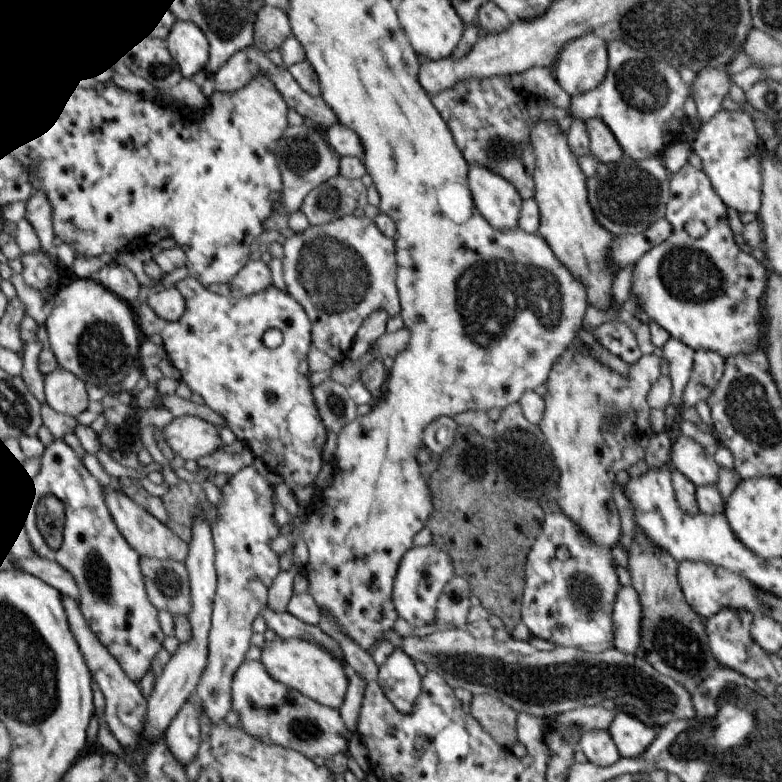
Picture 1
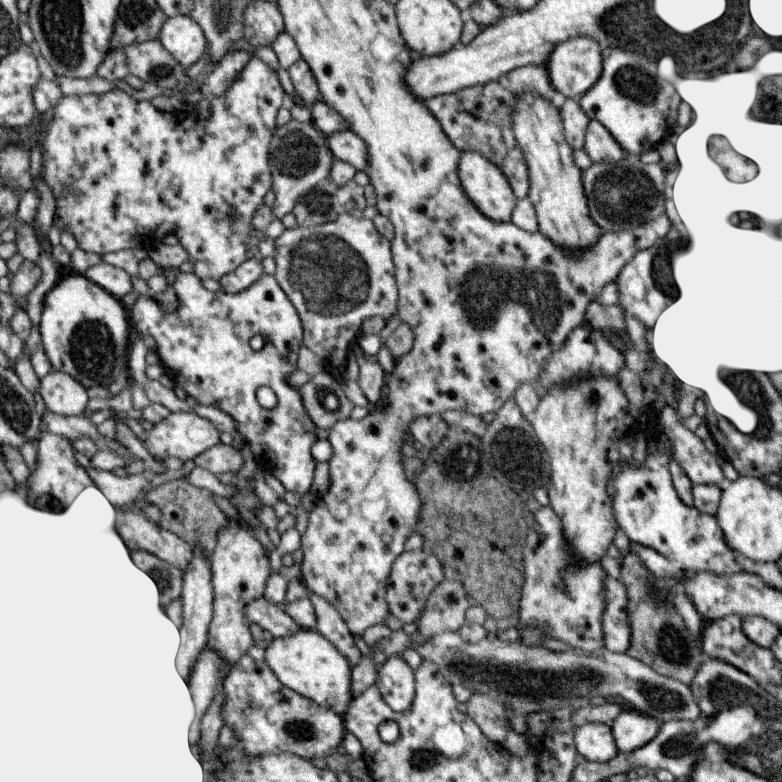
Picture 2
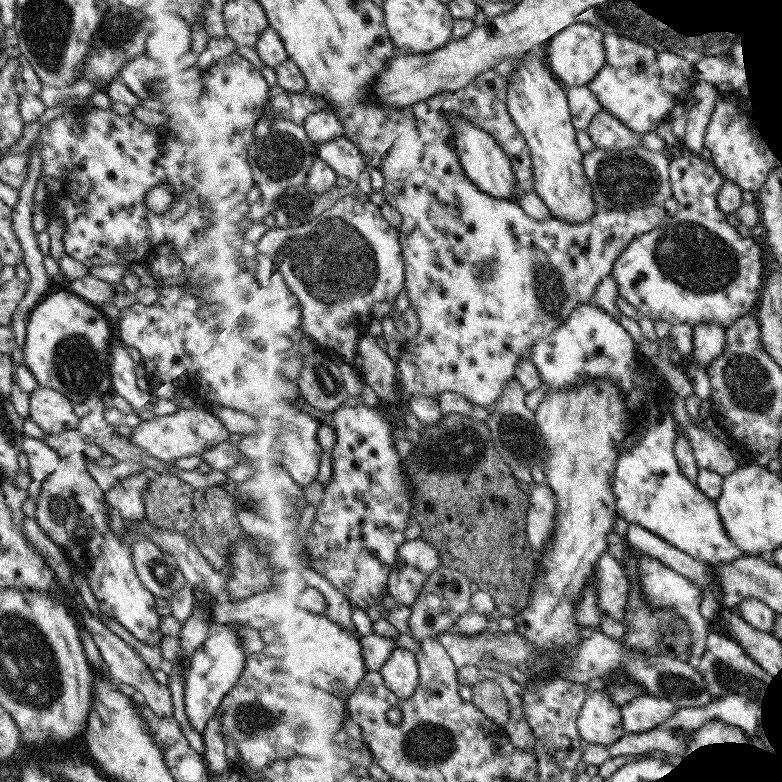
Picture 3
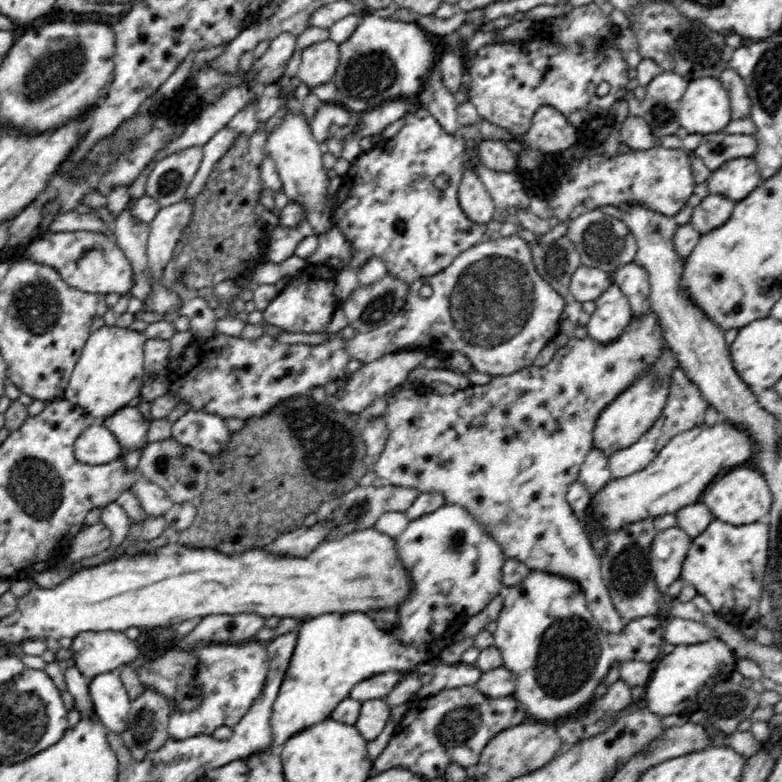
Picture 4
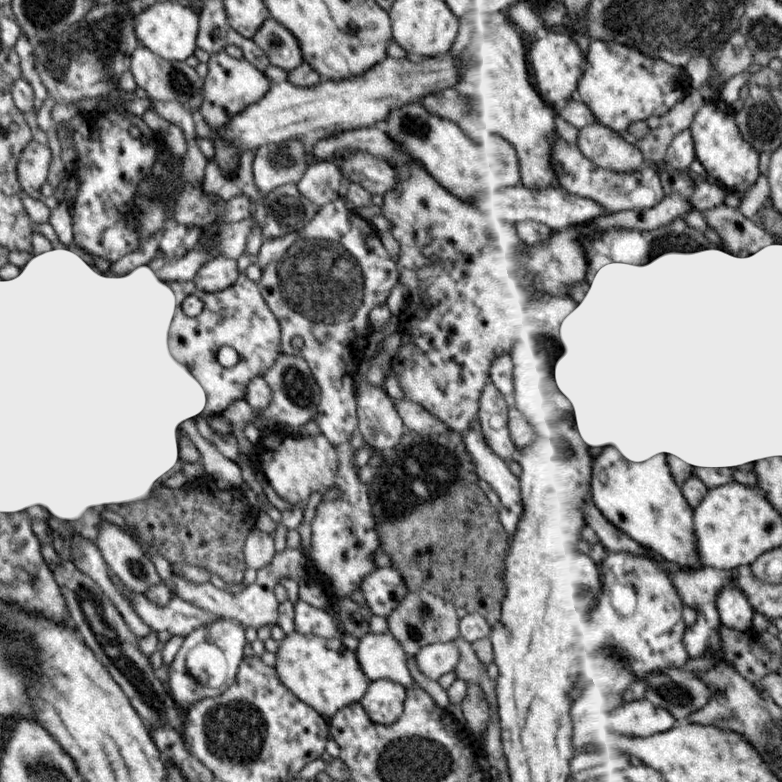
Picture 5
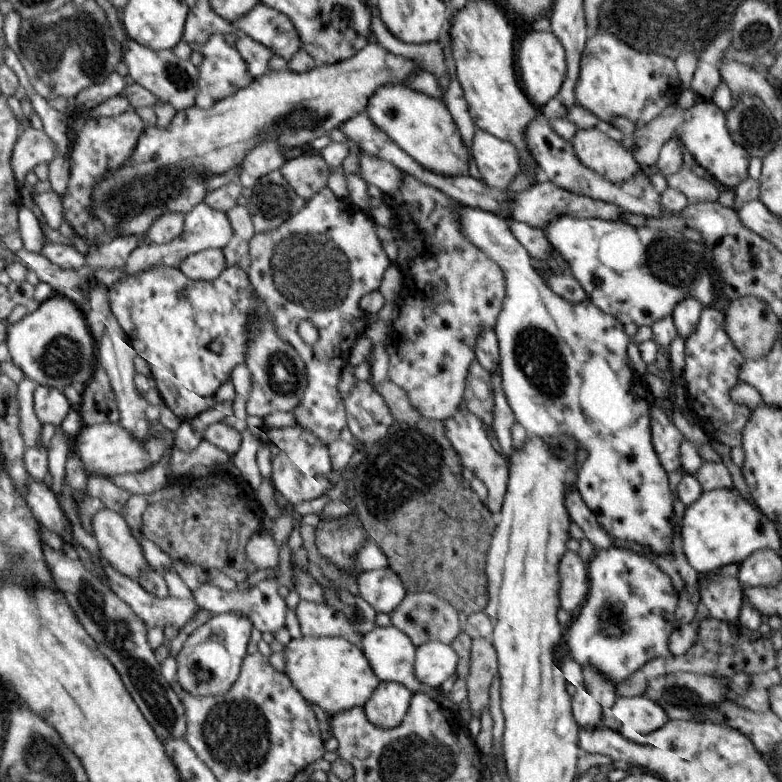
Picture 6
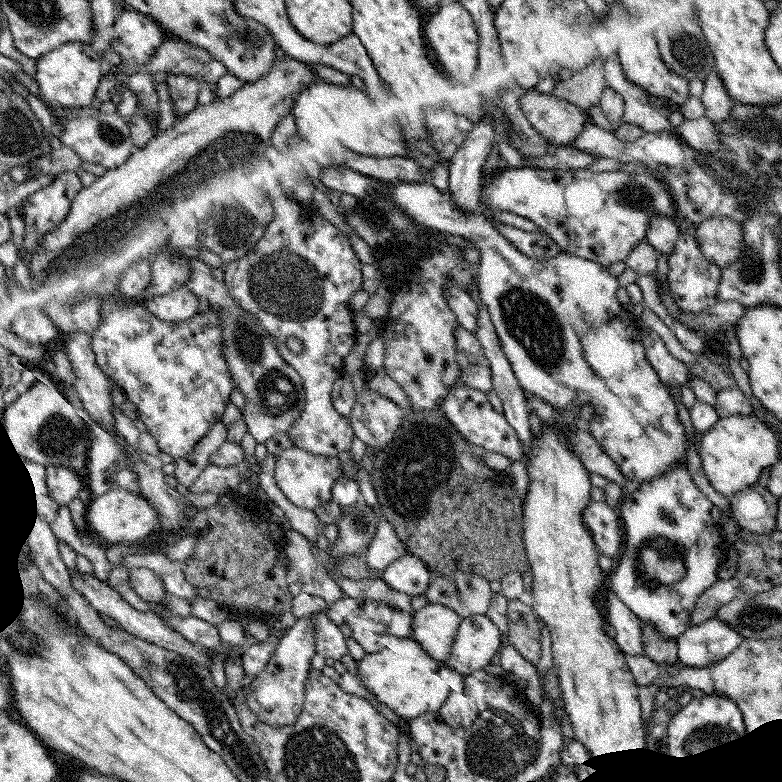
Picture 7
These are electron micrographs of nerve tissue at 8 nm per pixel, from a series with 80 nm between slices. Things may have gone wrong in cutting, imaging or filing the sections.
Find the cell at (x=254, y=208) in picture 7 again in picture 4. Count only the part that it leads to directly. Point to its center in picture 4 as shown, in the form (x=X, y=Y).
(x=587, y=284)

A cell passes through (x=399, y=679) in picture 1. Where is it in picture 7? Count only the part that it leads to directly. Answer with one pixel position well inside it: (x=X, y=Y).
(x=462, y=708)

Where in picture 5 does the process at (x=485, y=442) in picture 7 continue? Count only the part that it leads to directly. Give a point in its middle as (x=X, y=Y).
(x=491, y=469)

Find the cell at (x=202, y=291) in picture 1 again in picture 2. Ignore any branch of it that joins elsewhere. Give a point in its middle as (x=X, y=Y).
(x=205, y=346)

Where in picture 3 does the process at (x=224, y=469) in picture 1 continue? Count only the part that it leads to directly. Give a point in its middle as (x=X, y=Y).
(x=224, y=457)

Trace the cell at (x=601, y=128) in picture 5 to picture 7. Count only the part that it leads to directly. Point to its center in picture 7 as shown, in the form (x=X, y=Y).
(x=560, y=121)

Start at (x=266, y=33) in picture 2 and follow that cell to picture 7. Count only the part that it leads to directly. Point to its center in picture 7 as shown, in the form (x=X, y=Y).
(x=136, y=37)

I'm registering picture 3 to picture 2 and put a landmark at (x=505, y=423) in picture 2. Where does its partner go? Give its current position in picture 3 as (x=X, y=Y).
(x=513, y=409)

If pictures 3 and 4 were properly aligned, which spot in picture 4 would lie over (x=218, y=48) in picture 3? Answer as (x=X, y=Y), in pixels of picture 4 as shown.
(x=697, y=165)

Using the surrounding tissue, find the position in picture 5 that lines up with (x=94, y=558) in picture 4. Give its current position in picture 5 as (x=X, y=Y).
(x=498, y=721)

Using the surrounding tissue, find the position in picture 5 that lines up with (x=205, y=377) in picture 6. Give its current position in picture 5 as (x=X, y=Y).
(x=213, y=388)

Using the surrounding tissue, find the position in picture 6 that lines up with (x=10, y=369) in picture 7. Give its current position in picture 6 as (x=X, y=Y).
(x=20, y=283)

